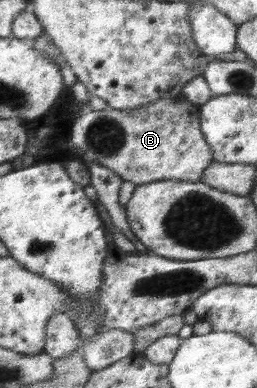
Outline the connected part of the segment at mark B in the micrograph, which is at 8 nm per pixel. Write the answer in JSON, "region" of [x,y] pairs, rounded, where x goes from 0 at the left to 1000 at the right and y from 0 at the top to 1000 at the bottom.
{"region":[[[693,247],[626,253],[533,281],[335,281],[272,320],[265,363],[296,374],[300,407],[335,420],[374,415],[525,477],[661,461],[778,466],[837,415],[778,338],[778,276]]]}

